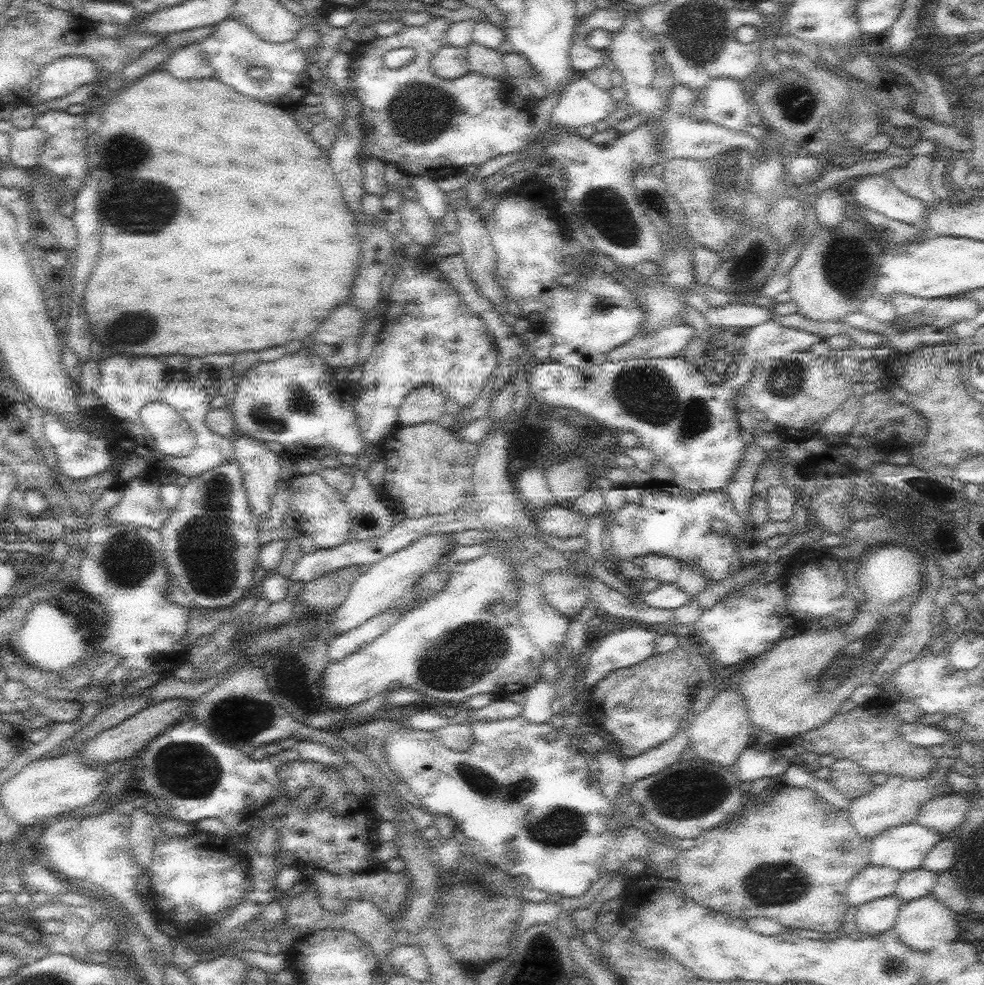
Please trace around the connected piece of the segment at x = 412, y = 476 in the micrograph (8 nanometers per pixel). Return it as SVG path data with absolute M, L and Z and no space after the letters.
M425 422L411 428L393 428L379 444L377 454L387 460L381 500L403 518L425 518L471 506L471 472L477 460L477 444L457 442L455 432L443 422Z

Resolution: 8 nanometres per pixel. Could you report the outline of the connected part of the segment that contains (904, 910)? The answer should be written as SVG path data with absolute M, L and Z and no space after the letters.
M927 894L913 902L903 904L899 910L899 916L895 920L895 926L891 930L895 930L899 940L913 952L929 952L929 950L935 950L939 944L955 942L959 926L955 920L955 912L951 912L943 902L939 902L931 894Z

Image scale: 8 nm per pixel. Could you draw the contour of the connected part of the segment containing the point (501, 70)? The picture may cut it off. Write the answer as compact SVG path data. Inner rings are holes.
M471 42L465 48L467 48L469 72L479 72L479 74L491 76L491 78L503 78L507 74L505 64L501 60L501 50L485 48L477 42Z

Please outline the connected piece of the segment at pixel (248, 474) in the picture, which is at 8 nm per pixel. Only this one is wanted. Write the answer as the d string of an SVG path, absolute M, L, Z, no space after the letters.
M233 436L233 460L237 460L243 476L243 486L249 496L253 514L259 518L269 510L269 502L275 496L275 484L279 482L279 468L283 456L271 452L263 440L253 436Z

